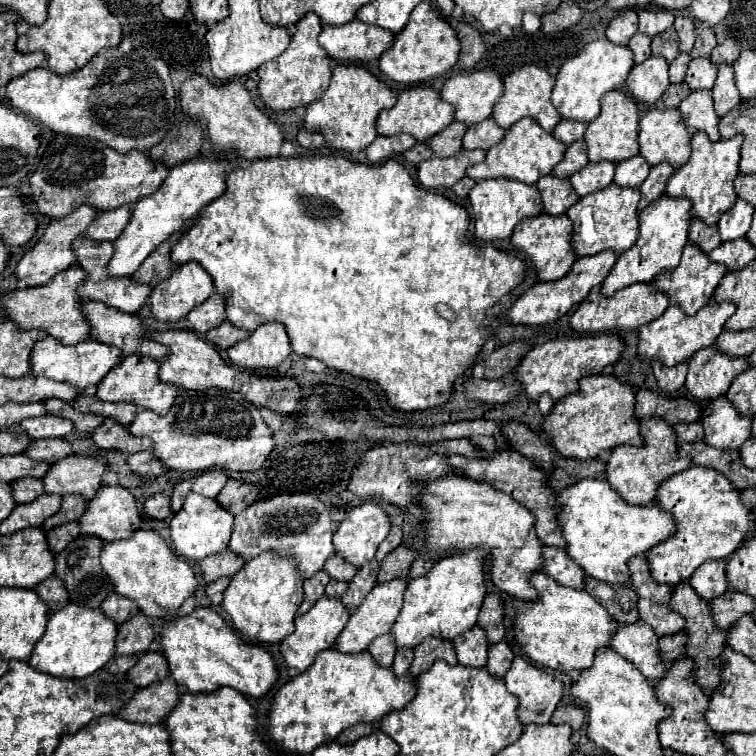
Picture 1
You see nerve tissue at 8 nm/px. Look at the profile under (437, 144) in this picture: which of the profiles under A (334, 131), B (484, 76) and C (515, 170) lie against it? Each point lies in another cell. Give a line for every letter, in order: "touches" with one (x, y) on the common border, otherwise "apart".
A: apart
B: touches (462, 122)
C: apart

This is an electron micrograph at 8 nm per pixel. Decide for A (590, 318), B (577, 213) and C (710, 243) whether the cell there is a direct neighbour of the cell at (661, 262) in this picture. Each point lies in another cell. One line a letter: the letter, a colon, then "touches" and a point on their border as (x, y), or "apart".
A: touches (623, 288)
B: touches (638, 235)
C: touches (689, 229)

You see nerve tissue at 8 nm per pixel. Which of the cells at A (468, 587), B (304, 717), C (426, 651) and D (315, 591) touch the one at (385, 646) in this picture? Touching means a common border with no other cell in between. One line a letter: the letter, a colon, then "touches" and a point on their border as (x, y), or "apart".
A: touches (394, 639)
B: touches (376, 661)
C: apart
D: apart

